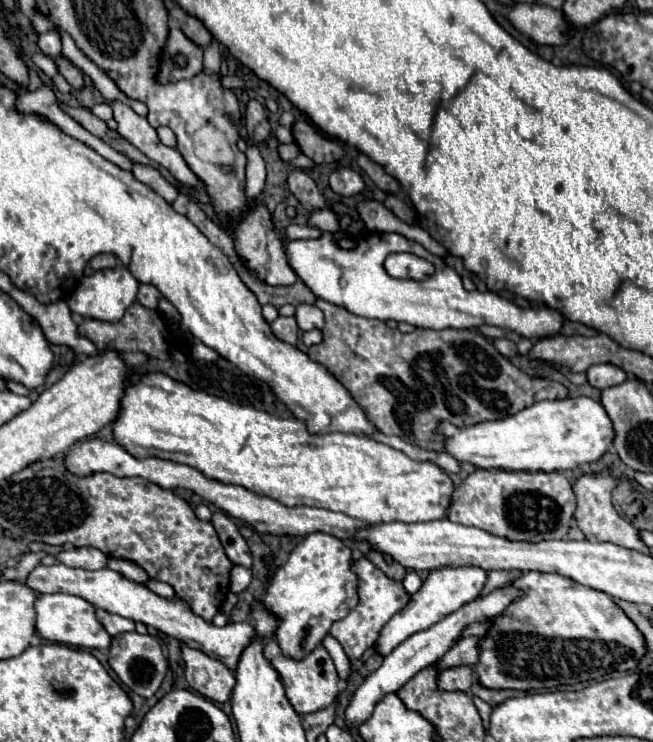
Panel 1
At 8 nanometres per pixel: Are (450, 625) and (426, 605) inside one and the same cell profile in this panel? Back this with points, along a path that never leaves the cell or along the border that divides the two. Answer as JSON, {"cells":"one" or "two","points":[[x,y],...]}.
{"cells":"two","points":[[384,657],[390,654],[409,636],[428,630],[437,622],[443,620],[445,616],[457,612],[461,606],[478,598]]}

